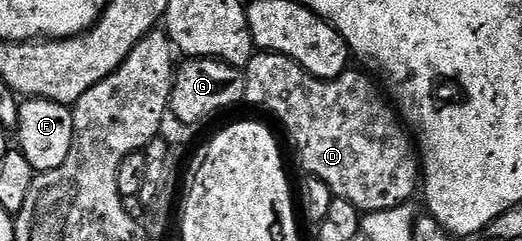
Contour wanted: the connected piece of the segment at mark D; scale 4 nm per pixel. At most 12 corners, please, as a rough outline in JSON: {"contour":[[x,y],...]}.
{"contour":[[253,53],[244,102],[364,214],[417,197],[422,163],[381,87]]}

